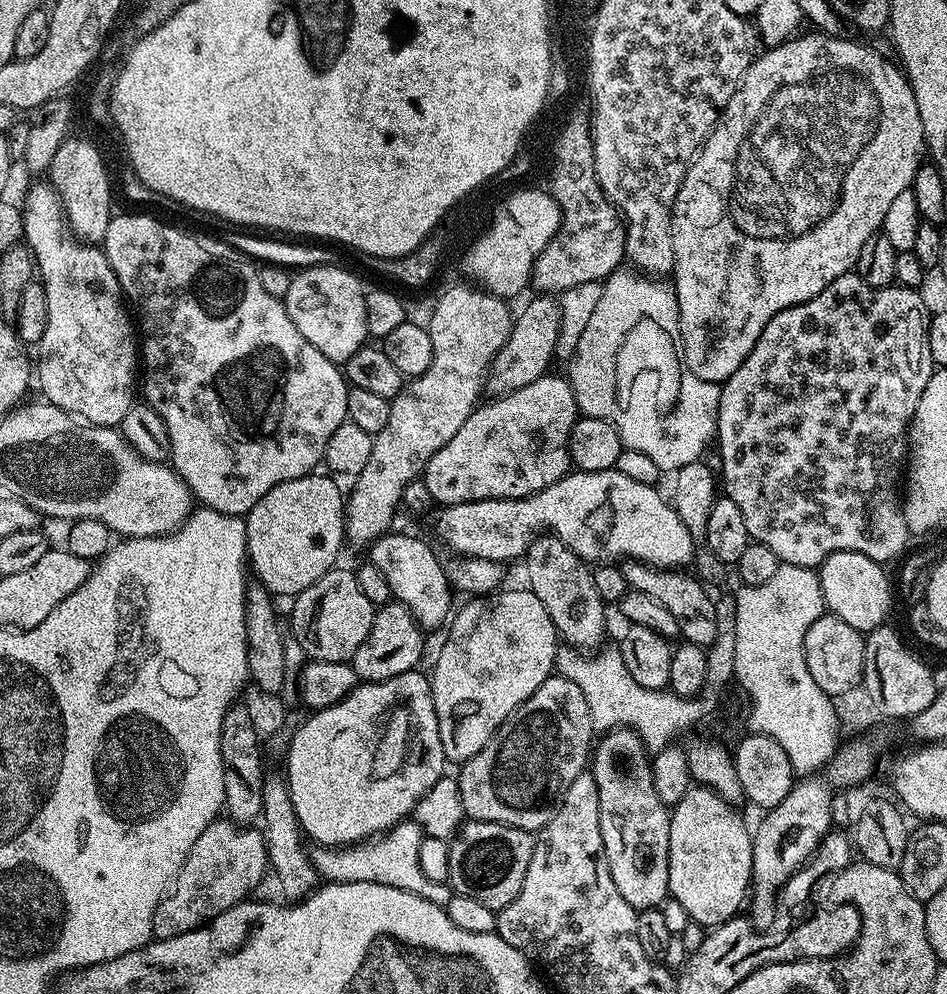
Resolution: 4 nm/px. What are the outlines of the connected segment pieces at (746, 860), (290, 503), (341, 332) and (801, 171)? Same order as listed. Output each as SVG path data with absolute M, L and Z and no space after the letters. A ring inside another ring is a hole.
M694 786L687 794L686 798L682 798L682 802L678 802L670 812L670 850L668 851L668 891L671 899L682 902L682 906L686 909L689 921L693 924L700 924L705 930L715 930L720 924L725 924L727 920L737 919L740 907L745 907L746 901L750 896L752 887L752 838L753 833L750 831L750 824L740 817L741 809L737 805L728 803L727 800L714 790L703 786Z
M309 474L302 478L294 478L290 482L282 482L274 486L254 507L246 513L246 542L248 543L247 563L256 571L255 579L263 585L273 597L288 596L294 598L306 586L314 586L322 574L337 567L340 547L345 547L344 517L346 515L346 496L335 484L331 475L316 476Z
M317 266L297 271L290 282L290 290L282 301L290 314L294 326L326 358L343 362L359 348L365 347L369 339L366 326L366 284L352 272L337 266Z
M809 31L809 36L793 35L792 39L776 48L770 48L753 59L746 70L740 89L730 98L730 102L720 114L720 120L708 140L700 148L700 153L688 167L686 178L678 190L678 198L672 207L672 233L674 234L674 266L670 276L676 289L676 301L680 311L680 338L682 345L682 363L691 375L711 384L720 384L728 380L742 362L754 350L762 330L782 310L795 304L805 304L814 298L830 282L840 276L847 276L855 269L858 254L862 254L862 246L866 246L866 238L877 235L884 227L886 210L890 202L898 198L898 194L909 191L912 179L918 174L921 164L926 160L922 122L918 118L918 106L914 102L912 88L908 85L908 77L895 63L892 64L884 56L879 56L872 48L864 44L855 44L849 38L826 36L822 32ZM750 204L750 234L752 236L784 236L788 238L788 246L772 244L772 242L754 242L738 236L734 228L732 214L748 214L746 206Z

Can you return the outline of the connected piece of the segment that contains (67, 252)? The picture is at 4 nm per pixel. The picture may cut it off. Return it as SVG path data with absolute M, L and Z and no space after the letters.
M51 183L36 184L25 194L22 213L23 243L34 257L34 268L38 273L39 283L43 284L46 290L48 325L46 334L42 334L38 345L38 380L40 376L43 399L62 410L74 413L75 416L86 418L92 424L119 426L132 409L132 395L135 392L137 395L138 392L138 332L126 307L124 291L120 289L118 278L106 258L103 247L83 243L72 235L72 230L64 218L60 195Z

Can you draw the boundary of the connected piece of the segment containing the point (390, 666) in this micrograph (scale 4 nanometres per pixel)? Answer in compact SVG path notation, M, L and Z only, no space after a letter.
M389 602L375 609L370 634L366 634L366 642L358 646L350 661L356 671L356 679L360 682L376 684L379 680L389 680L398 674L406 674L417 667L420 655L424 652L425 633L420 623L410 614L405 604Z

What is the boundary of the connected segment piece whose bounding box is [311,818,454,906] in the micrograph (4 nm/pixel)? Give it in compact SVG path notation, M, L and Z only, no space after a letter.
M415 819L401 820L390 831L359 844L349 844L343 848L317 847L311 853L312 863L317 873L325 881L333 884L346 882L378 882L382 886L394 886L398 890L406 890L410 894L418 894L426 898L426 902L434 902L447 906L453 891L448 884L432 884L426 874L422 874L422 862L418 862L418 850L422 846L425 834L417 826Z

